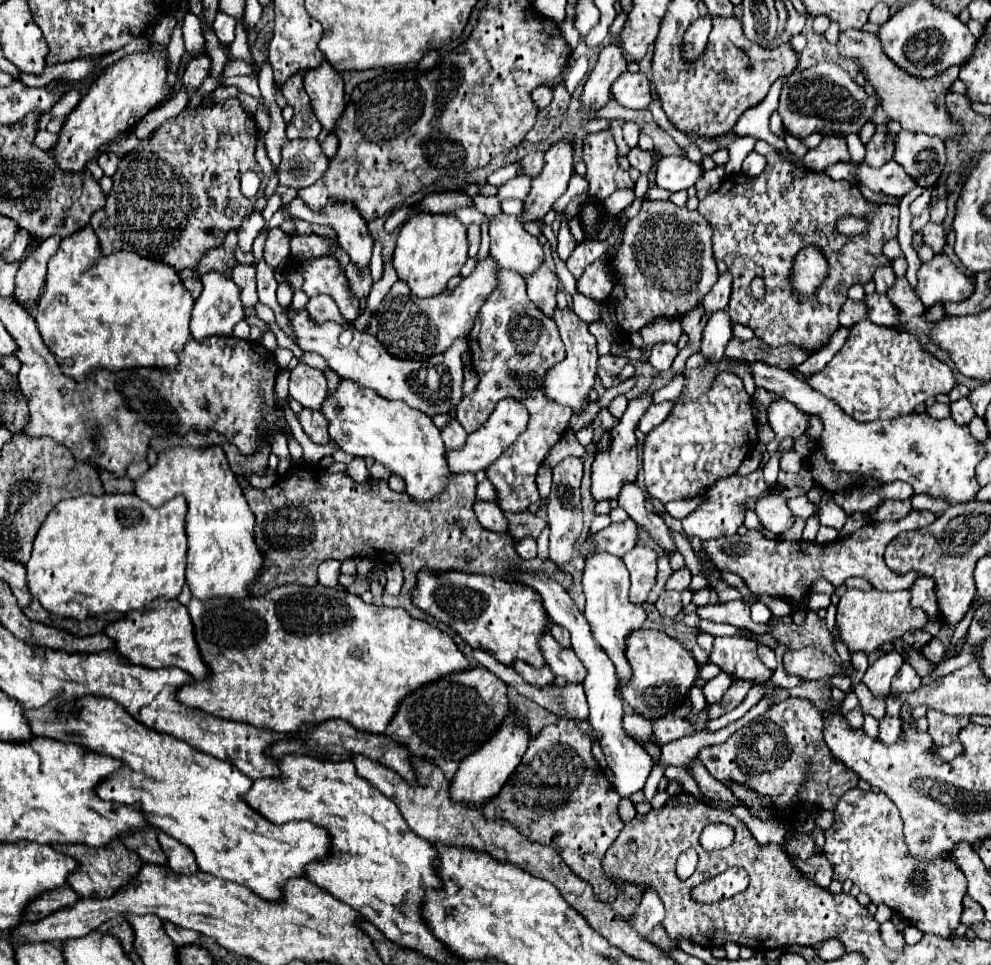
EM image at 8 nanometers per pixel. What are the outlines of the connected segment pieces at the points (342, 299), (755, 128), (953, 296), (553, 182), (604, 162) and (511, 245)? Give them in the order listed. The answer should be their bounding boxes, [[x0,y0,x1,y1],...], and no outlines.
[[301,258,359,322],[733,78,785,150],[917,254,973,308],[523,138,575,222],[583,132,633,200],[489,214,543,278]]

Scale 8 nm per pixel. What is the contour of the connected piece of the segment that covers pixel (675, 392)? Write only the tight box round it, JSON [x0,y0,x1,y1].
[653,374,683,404]

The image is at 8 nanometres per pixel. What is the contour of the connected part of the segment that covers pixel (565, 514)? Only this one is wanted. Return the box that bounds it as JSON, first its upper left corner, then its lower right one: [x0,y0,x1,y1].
[547,456,583,564]

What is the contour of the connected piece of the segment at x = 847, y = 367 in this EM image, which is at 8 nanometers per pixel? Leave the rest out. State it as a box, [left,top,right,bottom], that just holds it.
[807,320,955,422]

